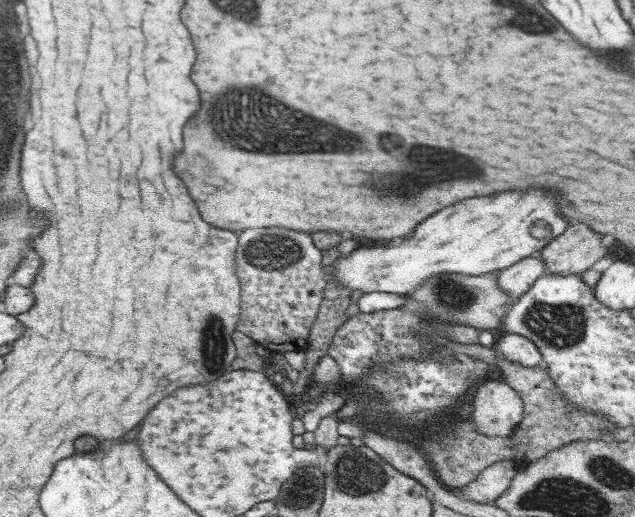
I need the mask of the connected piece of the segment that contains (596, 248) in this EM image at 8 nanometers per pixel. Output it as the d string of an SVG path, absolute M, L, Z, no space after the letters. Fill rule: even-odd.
M572 224L568 232L555 236L539 254L547 273L580 276L606 254L606 248L600 244L600 234L590 232L586 224Z

